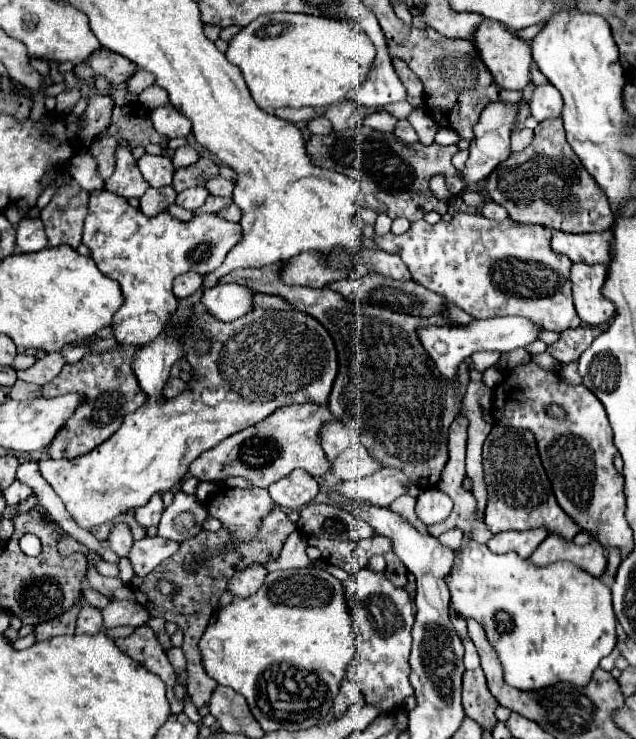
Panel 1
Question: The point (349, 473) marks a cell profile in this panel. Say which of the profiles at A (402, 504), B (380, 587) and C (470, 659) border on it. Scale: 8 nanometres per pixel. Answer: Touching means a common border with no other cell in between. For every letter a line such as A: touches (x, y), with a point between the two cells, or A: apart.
A: apart
B: apart
C: apart

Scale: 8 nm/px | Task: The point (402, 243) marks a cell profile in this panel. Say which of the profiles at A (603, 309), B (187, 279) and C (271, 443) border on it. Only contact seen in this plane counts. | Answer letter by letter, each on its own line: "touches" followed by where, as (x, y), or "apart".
A: touches (572, 296)
B: apart
C: apart

